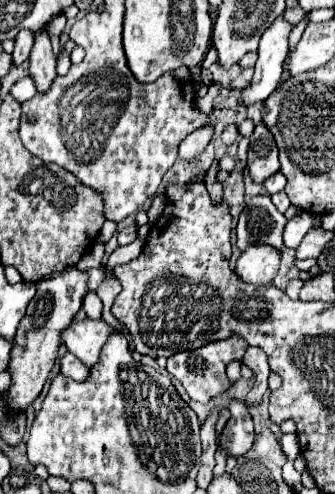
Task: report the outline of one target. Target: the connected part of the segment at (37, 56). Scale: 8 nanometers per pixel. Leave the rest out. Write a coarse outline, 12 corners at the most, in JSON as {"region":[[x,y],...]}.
{"region":[[45,30],[35,32],[29,72],[39,92],[57,76],[57,58]]}

